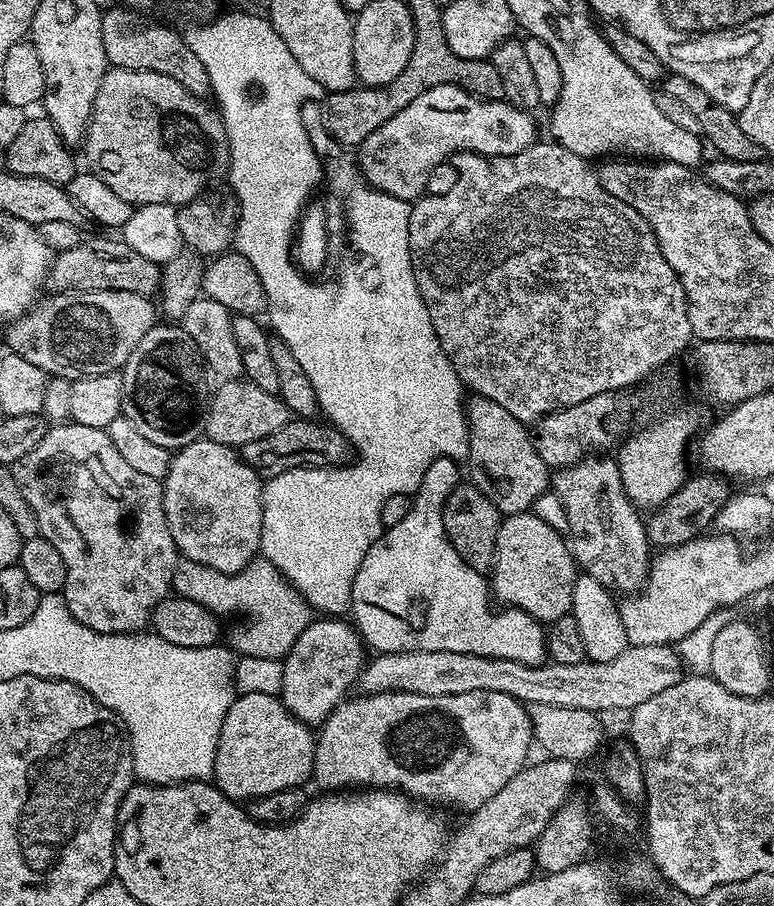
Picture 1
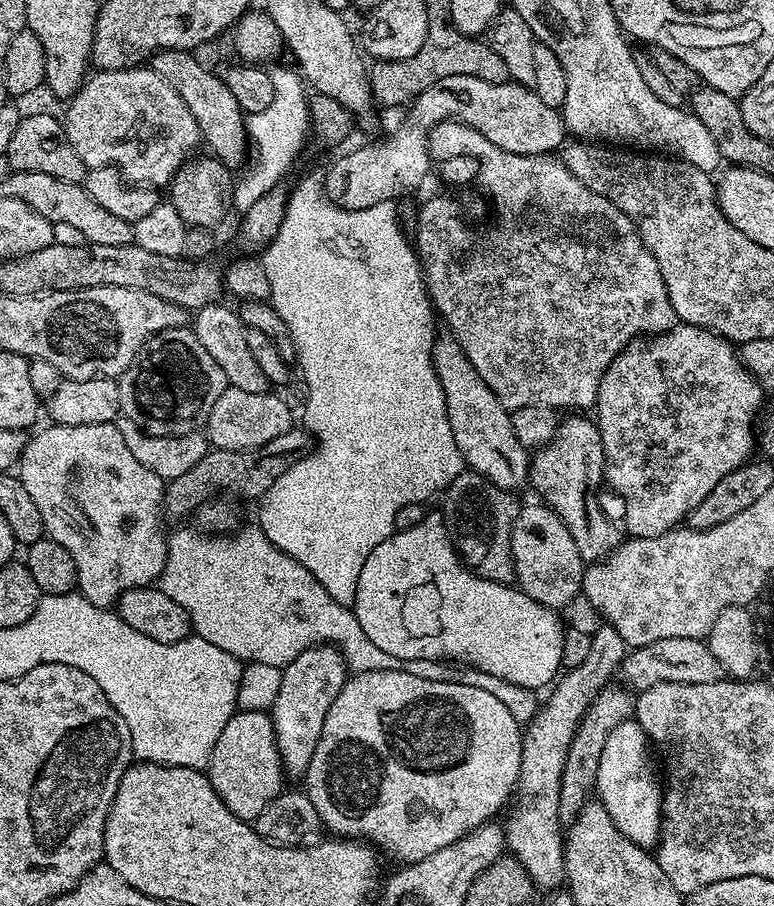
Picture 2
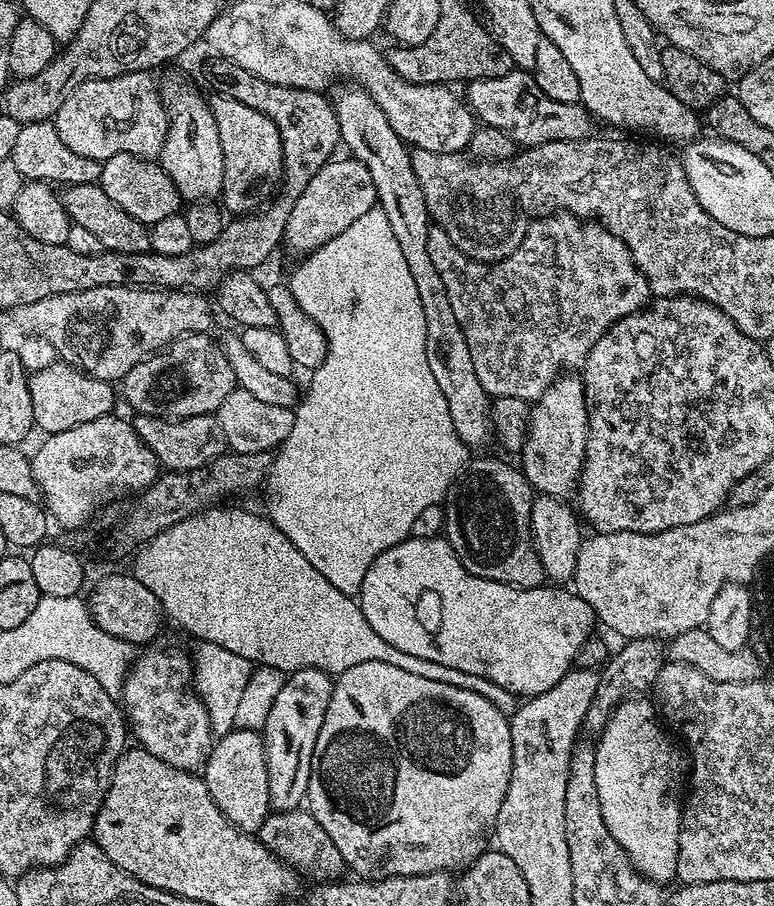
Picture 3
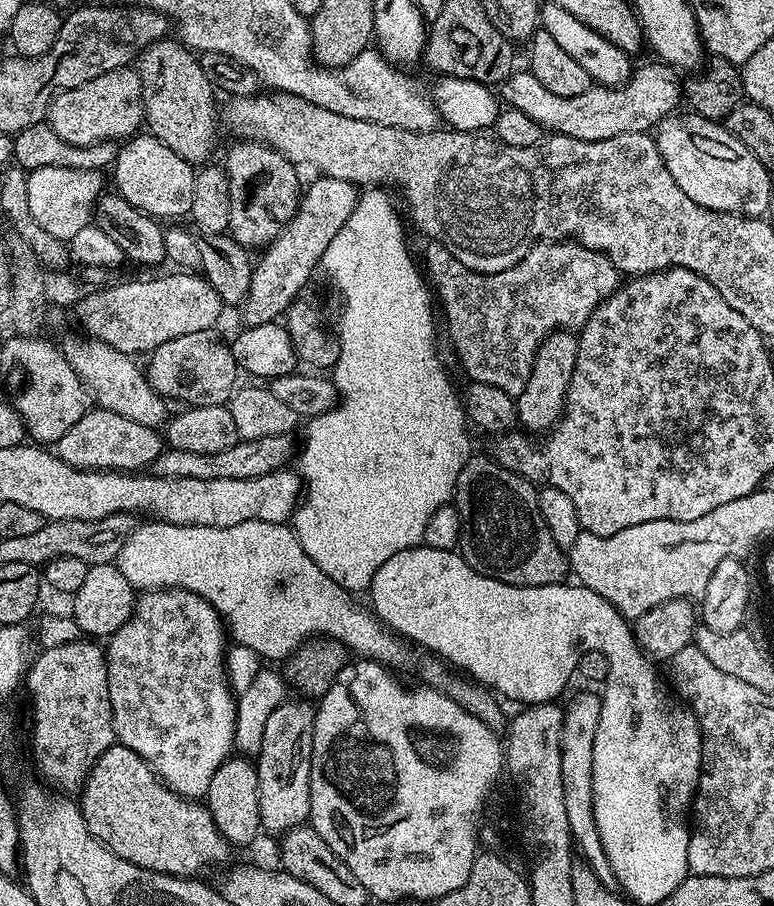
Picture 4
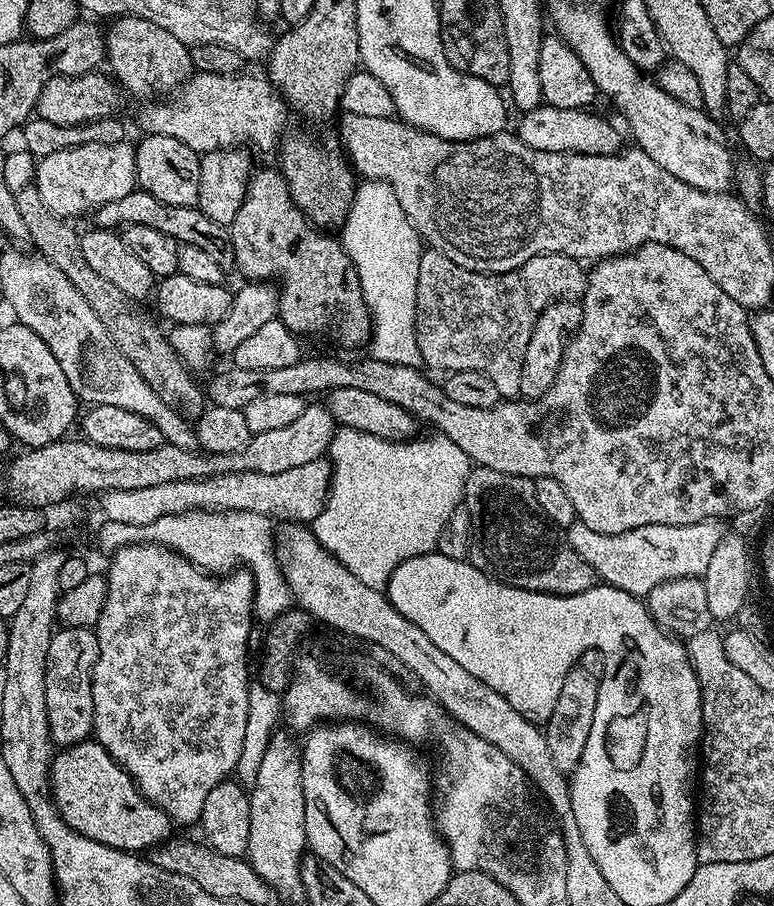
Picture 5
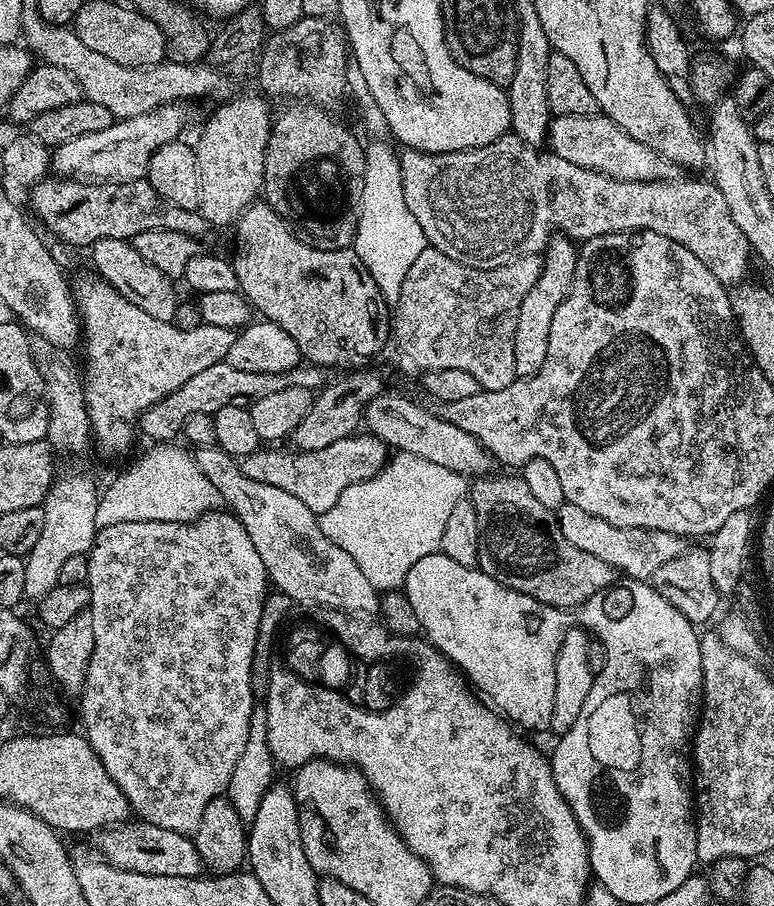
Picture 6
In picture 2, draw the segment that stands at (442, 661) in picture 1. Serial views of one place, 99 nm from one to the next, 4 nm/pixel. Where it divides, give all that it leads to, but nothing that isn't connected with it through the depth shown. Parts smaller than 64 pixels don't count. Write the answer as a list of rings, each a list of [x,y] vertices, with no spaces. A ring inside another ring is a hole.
[[[662,638],[658,642],[650,642],[641,648],[631,649],[625,655],[619,675],[624,676],[623,683],[629,689],[641,693],[650,686],[658,686],[658,682],[686,682],[687,684],[714,682],[721,679],[725,671],[703,639]]]

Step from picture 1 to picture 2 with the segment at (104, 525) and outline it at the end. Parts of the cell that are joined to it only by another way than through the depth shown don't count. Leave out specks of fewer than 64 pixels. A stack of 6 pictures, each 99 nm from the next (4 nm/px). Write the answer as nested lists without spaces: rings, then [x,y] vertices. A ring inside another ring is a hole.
[[[115,423],[90,426],[52,424],[47,427],[37,436],[33,435],[24,447],[18,465],[20,481],[42,513],[47,539],[70,550],[80,595],[94,606],[111,609],[123,592],[155,585],[160,579],[168,553],[166,531],[160,521],[166,482],[130,454]]]

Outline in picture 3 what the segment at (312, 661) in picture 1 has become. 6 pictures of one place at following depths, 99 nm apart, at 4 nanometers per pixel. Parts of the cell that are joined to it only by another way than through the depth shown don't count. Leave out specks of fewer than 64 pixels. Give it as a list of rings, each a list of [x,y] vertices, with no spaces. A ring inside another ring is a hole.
[[[303,668],[285,679],[262,730],[266,750],[266,778],[270,778],[270,802],[277,812],[294,810],[307,801],[310,786],[310,762],[314,758],[314,742],[318,742],[318,730],[322,730],[322,718],[326,718],[326,706],[330,706],[333,677],[321,668]]]

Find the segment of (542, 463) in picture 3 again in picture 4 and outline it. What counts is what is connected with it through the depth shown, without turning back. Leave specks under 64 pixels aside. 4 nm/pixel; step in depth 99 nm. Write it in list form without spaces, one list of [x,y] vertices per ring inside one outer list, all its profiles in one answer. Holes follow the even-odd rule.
[[[572,330],[551,332],[544,339],[530,370],[530,382],[526,382],[526,390],[522,390],[522,394],[515,397],[516,415],[521,429],[532,434],[544,434],[559,424],[560,417],[564,415],[564,403],[568,401],[570,382],[574,378],[579,345],[580,337]]]

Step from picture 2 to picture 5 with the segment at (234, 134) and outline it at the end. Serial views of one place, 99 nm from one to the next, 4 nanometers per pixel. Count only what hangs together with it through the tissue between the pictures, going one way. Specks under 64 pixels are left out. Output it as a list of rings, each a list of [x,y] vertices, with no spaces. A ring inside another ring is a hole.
[[[275,167],[264,168],[261,172],[260,169],[253,171],[252,177],[248,180],[246,196],[242,198],[242,204],[238,206],[238,214],[232,225],[230,225],[230,235],[234,246],[234,258],[236,259],[235,271],[240,271],[244,275],[243,279],[248,282],[275,282],[278,285],[278,319],[291,332],[296,333],[297,337],[304,338],[304,335],[321,336],[322,339],[329,340],[332,344],[341,344],[344,348],[356,348],[359,344],[367,345],[369,343],[372,335],[372,316],[368,312],[368,307],[364,301],[362,286],[358,282],[358,270],[354,266],[354,262],[344,253],[343,243],[337,237],[336,240],[332,237],[335,235],[325,234],[309,224],[308,219],[302,214],[302,210],[298,210],[298,206],[290,198],[284,177],[280,175]]]

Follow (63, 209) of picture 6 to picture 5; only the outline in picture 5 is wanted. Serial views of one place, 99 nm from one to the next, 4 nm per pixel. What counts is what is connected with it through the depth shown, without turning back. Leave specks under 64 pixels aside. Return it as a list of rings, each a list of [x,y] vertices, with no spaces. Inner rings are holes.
[[[134,190],[130,194],[126,194],[126,198],[106,202],[101,208],[95,209],[95,216],[94,224],[97,228],[119,230],[125,224],[154,226],[154,230],[174,238],[180,244],[199,246],[213,262],[218,262],[218,266],[225,270],[231,269],[236,263],[229,229],[218,222],[210,222],[210,218],[206,218],[206,214],[202,214],[202,210],[198,206],[195,208],[190,206],[170,206],[166,202],[158,202],[158,198],[154,198],[152,194]]]

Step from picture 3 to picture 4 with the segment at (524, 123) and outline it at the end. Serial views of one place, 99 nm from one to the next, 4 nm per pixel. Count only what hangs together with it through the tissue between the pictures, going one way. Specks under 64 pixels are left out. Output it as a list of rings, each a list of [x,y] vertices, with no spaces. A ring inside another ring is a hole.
[[[651,63],[644,64],[641,68],[639,65],[623,86],[593,86],[586,90],[586,94],[574,94],[574,98],[562,98],[562,94],[553,94],[552,91],[546,90],[546,86],[542,86],[542,82],[538,82],[538,78],[534,78],[530,70],[516,70],[502,85],[502,100],[507,107],[517,108],[522,114],[526,114],[526,118],[540,125],[541,129],[586,142],[602,142],[606,138],[618,138],[618,134],[627,132],[648,132],[655,129],[661,120],[673,115],[679,109],[676,107],[682,104],[681,73],[666,63]]]

